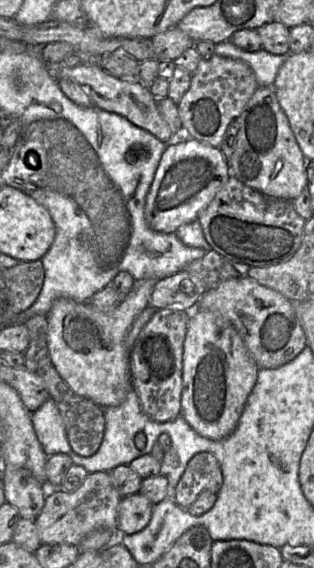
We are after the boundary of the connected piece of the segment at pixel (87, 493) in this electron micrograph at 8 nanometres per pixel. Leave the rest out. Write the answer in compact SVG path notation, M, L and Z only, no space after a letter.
M110 472L89 473L83 484L73 492L47 487L45 505L35 519L42 544L68 544L79 546L92 531L108 529L118 537L118 506L122 496L113 485Z

